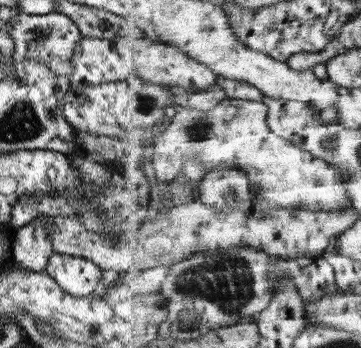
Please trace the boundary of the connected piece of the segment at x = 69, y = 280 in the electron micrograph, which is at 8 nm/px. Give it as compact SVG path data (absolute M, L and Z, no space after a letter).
M51 253L44 271L67 294L77 297L91 297L99 281L103 281L104 269L95 266L90 260Z

